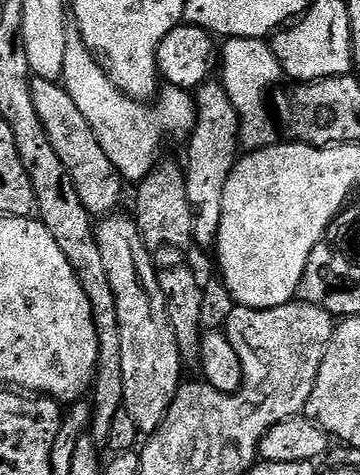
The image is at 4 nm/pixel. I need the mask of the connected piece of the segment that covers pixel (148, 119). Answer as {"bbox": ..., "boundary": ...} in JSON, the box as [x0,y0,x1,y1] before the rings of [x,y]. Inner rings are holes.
{"bbox":[60,25,198,184],"boundary":[[[67,25],[68,45],[64,47],[64,64],[60,85],[66,89],[68,96],[80,108],[84,120],[96,132],[96,140],[103,148],[104,154],[113,164],[121,177],[132,184],[137,184],[147,177],[157,165],[157,156],[165,138],[189,139],[194,131],[198,104],[195,95],[189,90],[175,86],[166,86],[157,95],[158,110],[154,104],[139,102],[123,94],[116,84],[106,75],[105,65],[96,61],[96,56],[84,44],[77,26]]]}

